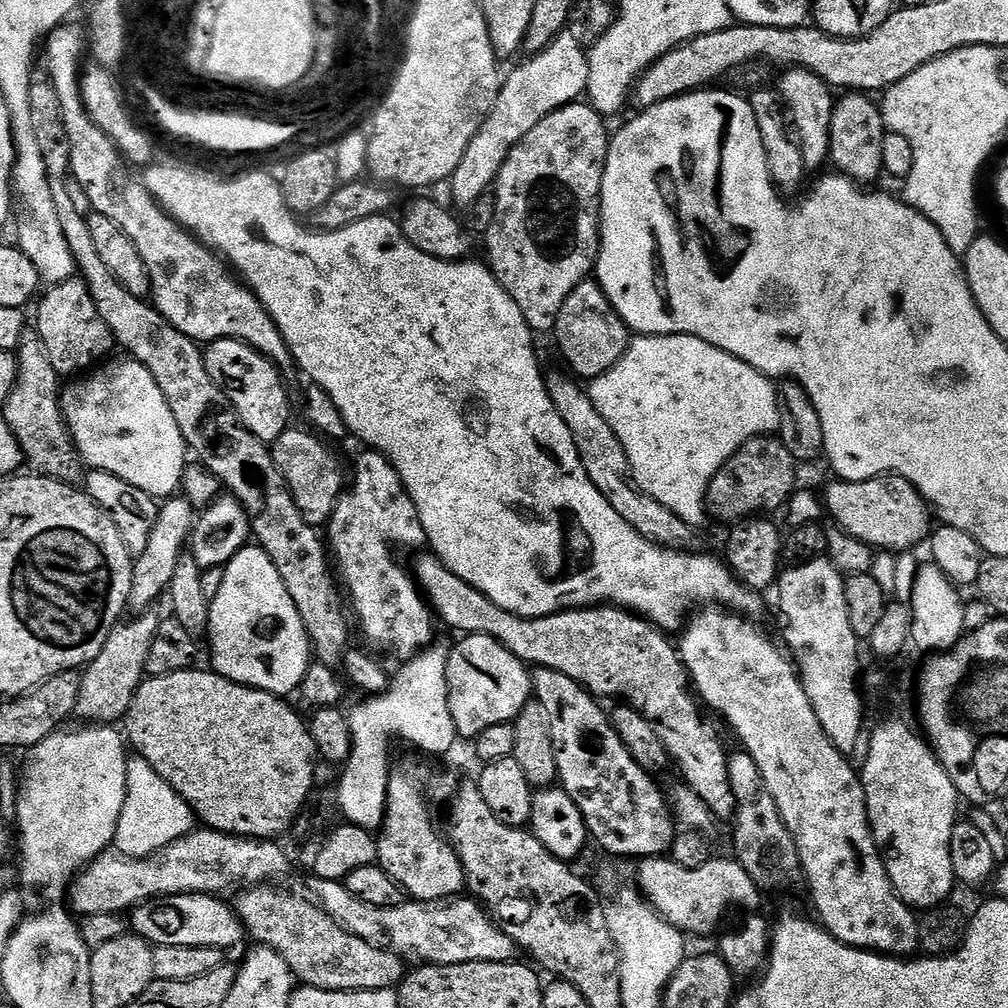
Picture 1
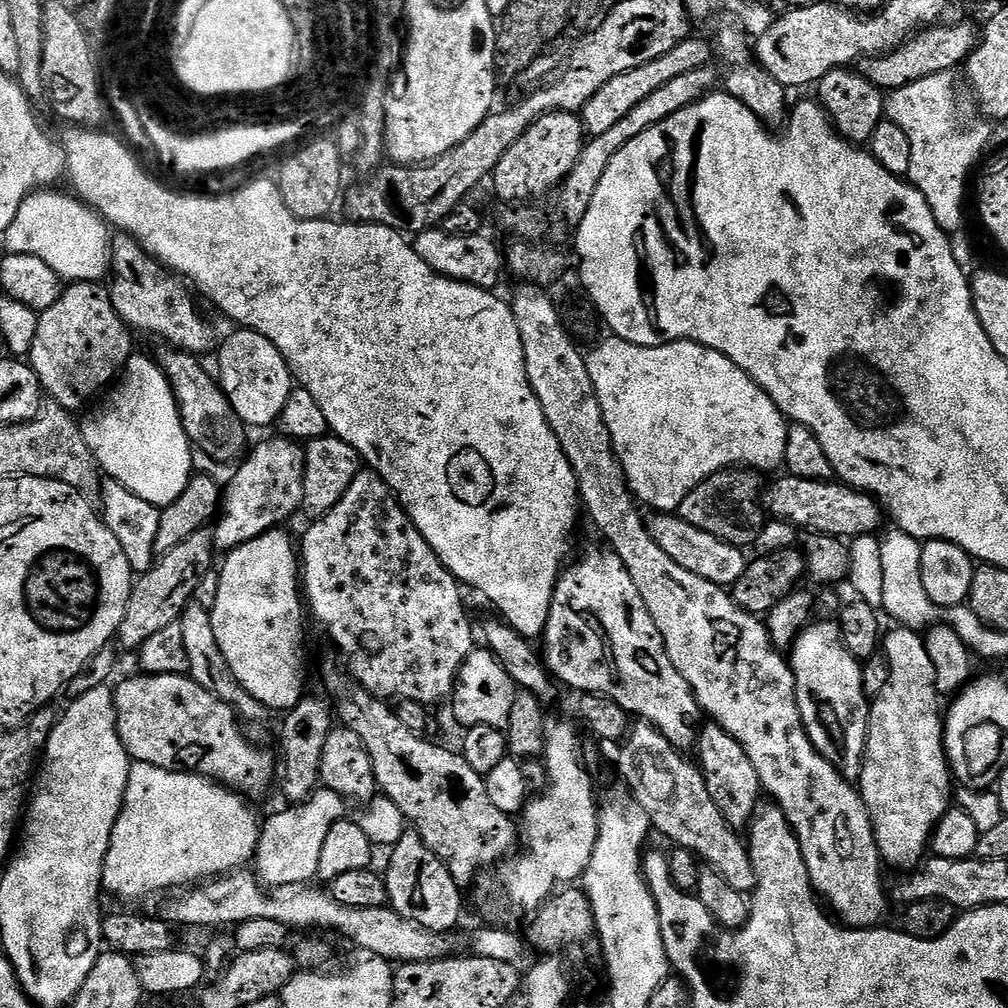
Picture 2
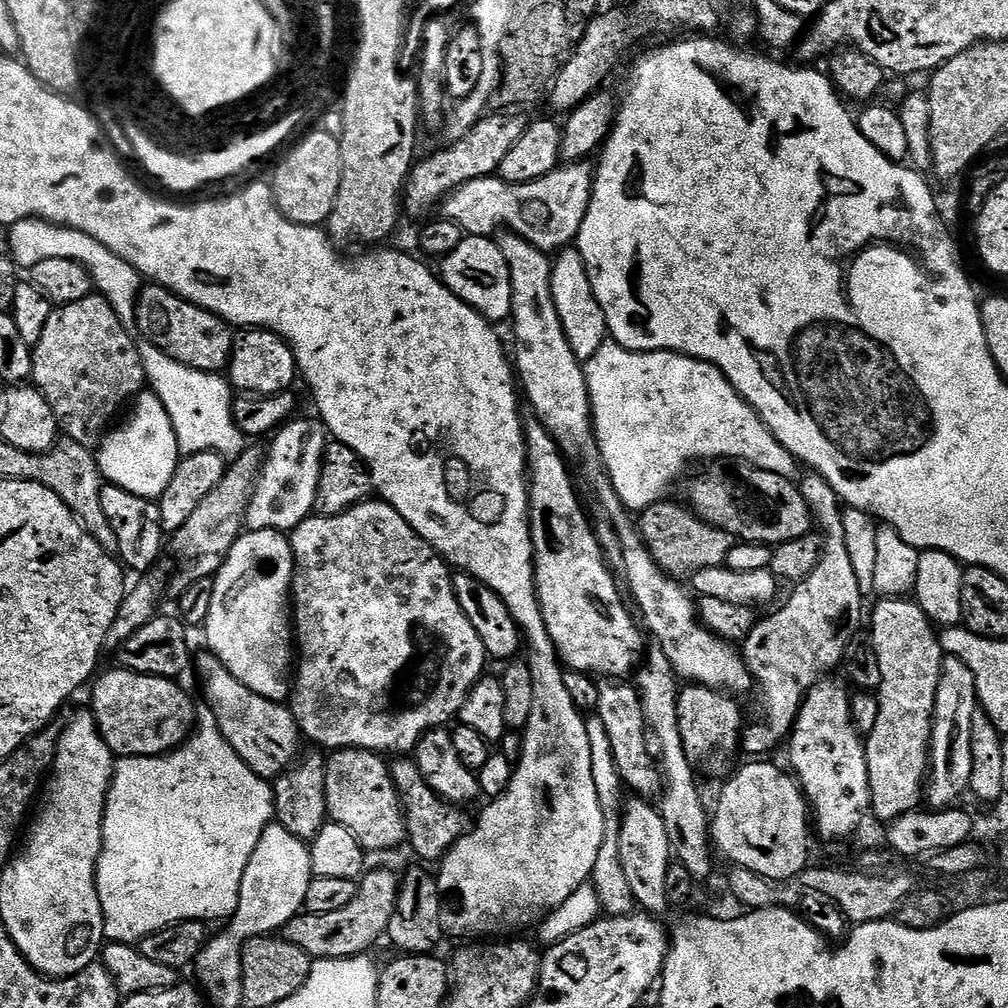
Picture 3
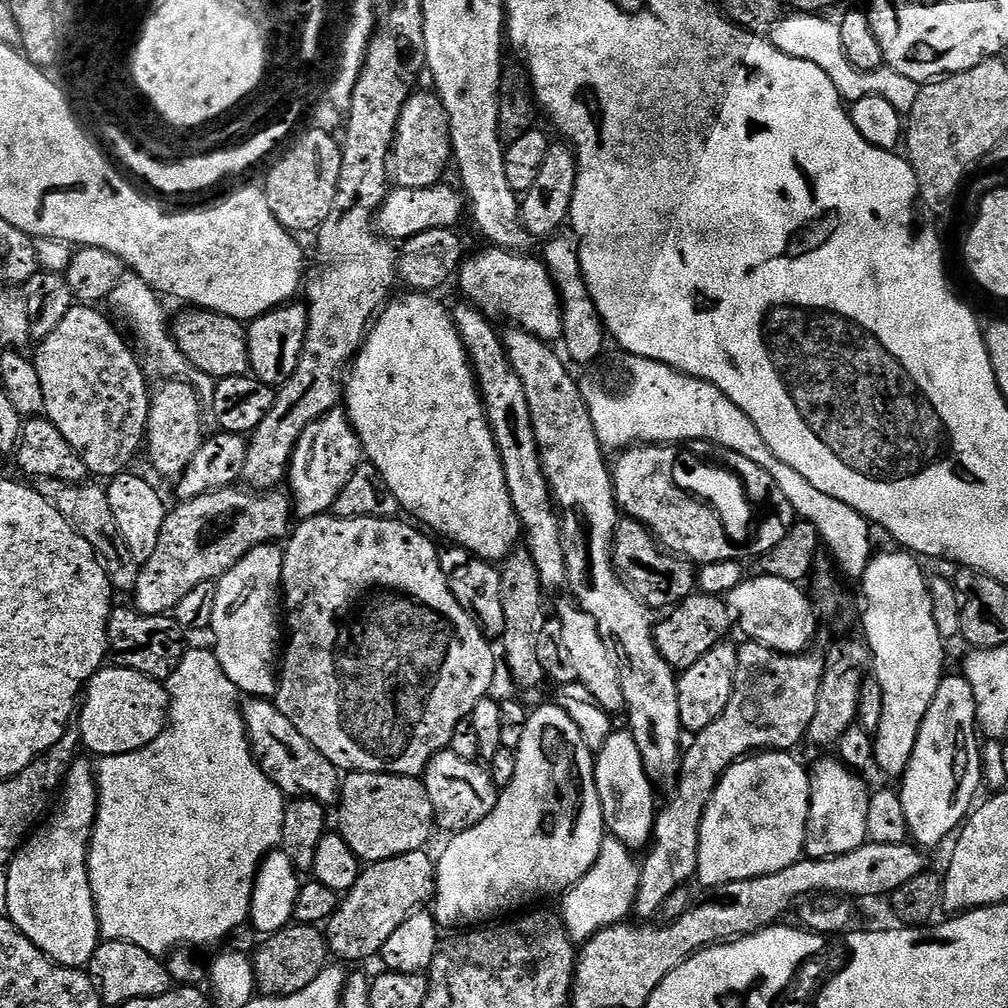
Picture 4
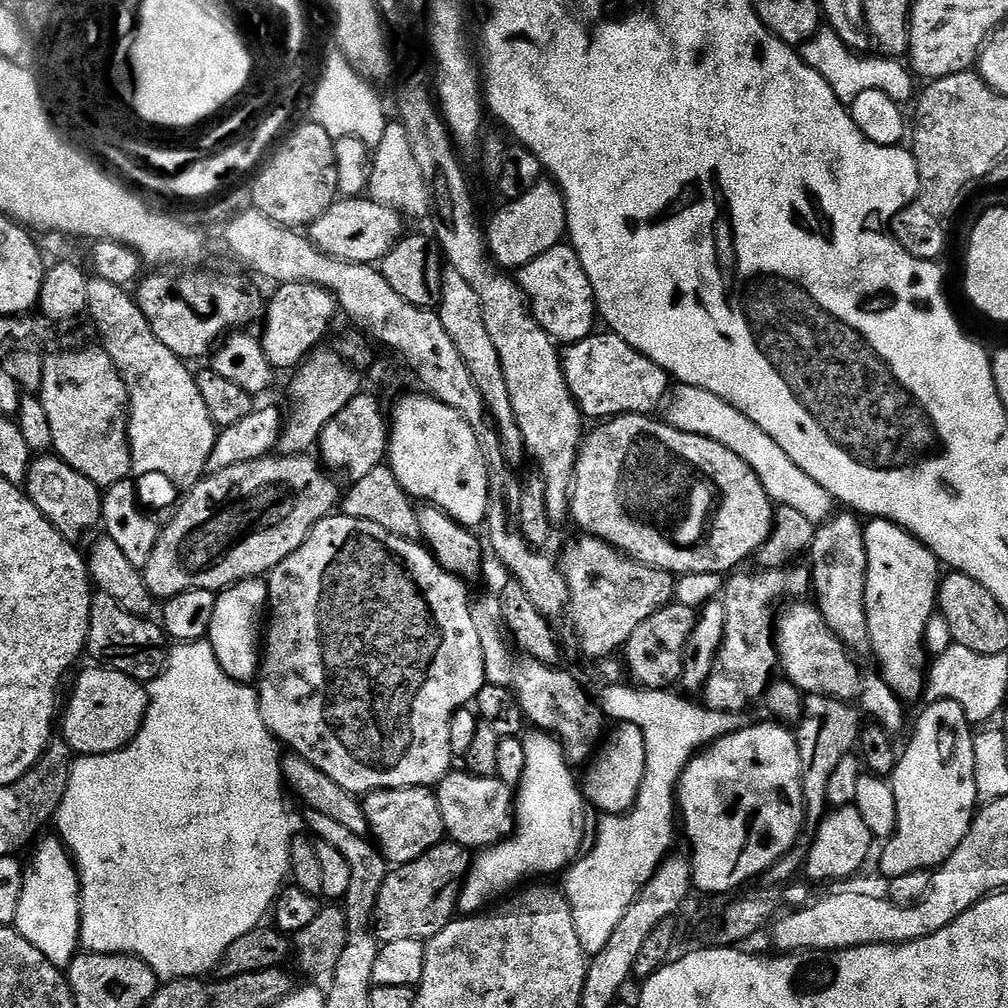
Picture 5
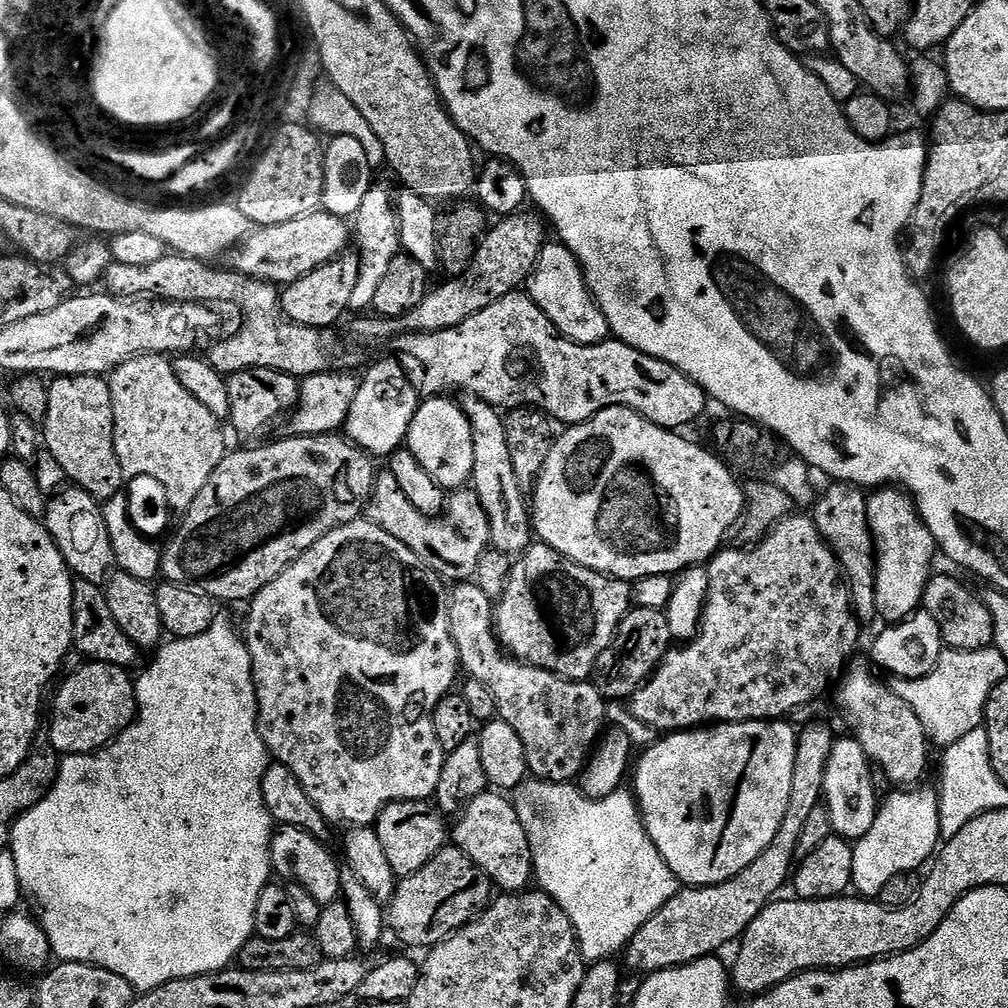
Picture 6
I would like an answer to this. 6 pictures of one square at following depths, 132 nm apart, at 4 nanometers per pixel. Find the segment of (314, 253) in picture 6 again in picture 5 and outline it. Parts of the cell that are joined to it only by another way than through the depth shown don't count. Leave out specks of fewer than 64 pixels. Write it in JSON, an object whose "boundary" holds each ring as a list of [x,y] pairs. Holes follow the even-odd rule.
{"boundary":[[[340,198],[310,225],[310,239],[319,252],[330,254],[342,262],[379,265],[386,253],[405,235],[405,217],[390,206],[382,206],[371,198]]]}

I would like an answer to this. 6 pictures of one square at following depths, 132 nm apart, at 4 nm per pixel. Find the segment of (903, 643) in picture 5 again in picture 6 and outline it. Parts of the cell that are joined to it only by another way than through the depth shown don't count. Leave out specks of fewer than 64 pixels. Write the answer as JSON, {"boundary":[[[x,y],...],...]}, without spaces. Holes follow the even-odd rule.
{"boundary":[[[885,486],[868,496],[868,517],[876,539],[876,614],[888,624],[899,624],[924,603],[924,591],[933,575],[932,559],[938,556],[936,540],[924,525],[907,492]]]}

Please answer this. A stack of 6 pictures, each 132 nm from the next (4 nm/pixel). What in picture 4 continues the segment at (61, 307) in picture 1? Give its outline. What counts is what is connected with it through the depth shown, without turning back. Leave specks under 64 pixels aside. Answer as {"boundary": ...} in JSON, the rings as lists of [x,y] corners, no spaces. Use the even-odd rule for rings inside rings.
{"boundary":[[[74,306],[66,318],[62,318],[50,335],[35,345],[34,363],[38,379],[42,381],[43,415],[62,433],[62,438],[70,442],[76,456],[86,462],[93,477],[111,478],[119,472],[127,472],[133,467],[132,459],[141,455],[148,434],[148,415],[151,410],[152,392],[144,377],[141,357],[132,353],[133,345],[120,337],[120,332],[100,313],[96,306]]]}

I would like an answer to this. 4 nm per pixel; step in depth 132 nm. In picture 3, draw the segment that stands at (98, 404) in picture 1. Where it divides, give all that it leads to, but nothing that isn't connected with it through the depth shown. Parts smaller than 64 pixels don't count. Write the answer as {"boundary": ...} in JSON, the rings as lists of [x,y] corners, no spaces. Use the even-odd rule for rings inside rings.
{"boundary":[[[141,392],[131,408],[128,421],[121,428],[113,427],[98,445],[100,474],[107,483],[130,490],[130,494],[156,500],[166,486],[170,486],[170,478],[174,478],[174,470],[180,465],[182,453],[178,438],[170,422],[170,414],[166,414],[166,406],[162,406],[155,392]]]}

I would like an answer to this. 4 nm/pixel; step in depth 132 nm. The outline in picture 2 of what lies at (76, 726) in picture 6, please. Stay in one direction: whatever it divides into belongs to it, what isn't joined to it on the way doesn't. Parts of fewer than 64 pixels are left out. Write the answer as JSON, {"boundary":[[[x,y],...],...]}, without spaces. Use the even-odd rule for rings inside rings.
{"boundary":[[[135,674],[120,685],[115,685],[116,698],[116,732],[120,735],[122,746],[133,761],[142,764],[153,764],[171,772],[195,772],[197,776],[209,776],[218,784],[240,793],[245,798],[260,796],[268,787],[273,787],[278,776],[278,760],[264,748],[248,741],[243,732],[241,721],[235,708],[222,702],[210,690],[198,686],[192,677],[182,676],[149,676]]]}

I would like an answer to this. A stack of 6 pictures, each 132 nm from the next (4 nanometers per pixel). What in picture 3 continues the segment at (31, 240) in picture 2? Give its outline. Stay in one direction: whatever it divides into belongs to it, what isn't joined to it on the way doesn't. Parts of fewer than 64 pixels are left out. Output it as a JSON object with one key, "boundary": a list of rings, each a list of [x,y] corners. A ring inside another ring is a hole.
{"boundary":[[[39,218],[19,220],[11,225],[9,232],[12,232],[8,236],[8,244],[12,247],[10,255],[15,260],[17,269],[30,270],[38,266],[38,262],[46,262],[46,258],[70,258],[88,268],[95,291],[108,299],[120,321],[126,326],[135,325],[136,303],[140,297],[142,277],[136,267],[126,262],[126,258],[102,246],[102,242],[90,238],[90,234],[65,228],[62,224],[49,224]]]}

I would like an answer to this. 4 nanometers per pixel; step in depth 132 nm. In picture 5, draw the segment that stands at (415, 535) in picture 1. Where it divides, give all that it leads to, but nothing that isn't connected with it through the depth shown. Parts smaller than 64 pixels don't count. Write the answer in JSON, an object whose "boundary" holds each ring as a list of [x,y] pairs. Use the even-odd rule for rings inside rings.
{"boundary":[[[333,514],[326,517],[322,522],[318,522],[318,526],[314,526],[314,530],[310,530],[306,542],[302,542],[302,546],[298,550],[294,550],[294,554],[290,554],[290,558],[278,562],[276,569],[268,573],[266,583],[268,585],[268,613],[266,616],[266,631],[262,636],[262,659],[258,673],[258,695],[260,697],[260,709],[262,710],[262,722],[266,722],[268,731],[276,737],[277,741],[285,749],[291,750],[306,762],[310,762],[310,766],[322,770],[322,774],[326,774],[326,778],[330,778],[333,782],[338,782],[338,786],[342,786],[342,790],[351,792],[357,798],[363,797],[370,792],[377,792],[380,788],[431,789],[439,784],[454,768],[454,764],[452,764],[454,763],[454,757],[450,746],[451,719],[454,718],[455,712],[460,708],[469,707],[477,699],[479,692],[482,691],[485,685],[482,645],[478,640],[477,631],[474,630],[471,610],[469,608],[470,595],[468,596],[467,590],[469,587],[465,584],[465,581],[461,580],[458,576],[449,574],[432,557],[431,552],[428,551],[423,543],[407,540],[398,534],[390,534],[390,530],[382,530],[382,526],[374,526],[374,522],[362,522],[358,518],[350,518],[343,514]]]}

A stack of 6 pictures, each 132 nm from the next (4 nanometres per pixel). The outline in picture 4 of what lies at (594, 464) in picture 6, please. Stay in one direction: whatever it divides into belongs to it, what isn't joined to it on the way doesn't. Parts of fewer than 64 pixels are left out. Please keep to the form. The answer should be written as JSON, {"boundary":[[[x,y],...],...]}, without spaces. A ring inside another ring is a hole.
{"boundary":[[[642,444],[623,449],[620,456],[611,465],[612,489],[616,491],[616,503],[619,511],[629,520],[636,520],[643,524],[653,537],[667,551],[683,558],[691,560],[693,565],[709,564],[710,562],[722,562],[723,560],[747,561],[747,556],[763,558],[786,538],[786,534],[792,529],[794,513],[790,502],[786,502],[786,494],[778,490],[774,478],[762,470],[750,458],[742,458],[742,454],[731,452],[726,448],[728,460],[732,470],[738,470],[746,480],[746,498],[752,508],[752,522],[742,540],[738,540],[738,548],[728,542],[724,536],[716,536],[712,542],[712,532],[716,532],[716,516],[704,508],[698,508],[694,502],[690,502],[682,492],[676,490],[676,455],[678,447],[662,444]]]}

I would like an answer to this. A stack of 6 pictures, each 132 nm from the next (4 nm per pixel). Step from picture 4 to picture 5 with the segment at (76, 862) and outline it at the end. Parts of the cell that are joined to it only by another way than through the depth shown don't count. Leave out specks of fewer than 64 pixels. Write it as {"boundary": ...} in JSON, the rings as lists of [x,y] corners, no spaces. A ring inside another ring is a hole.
{"boundary":[[[41,839],[35,845],[36,853],[23,865],[24,885],[18,898],[15,929],[38,950],[55,968],[67,969],[78,955],[80,940],[80,880],[76,865],[63,840]]]}

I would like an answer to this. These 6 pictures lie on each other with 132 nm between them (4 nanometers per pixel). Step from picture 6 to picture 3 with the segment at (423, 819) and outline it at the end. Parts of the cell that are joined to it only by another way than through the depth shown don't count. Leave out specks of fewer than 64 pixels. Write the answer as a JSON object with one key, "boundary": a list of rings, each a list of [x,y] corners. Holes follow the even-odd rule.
{"boundary":[[[337,748],[327,757],[326,770],[326,806],[331,823],[346,826],[354,838],[364,847],[365,853],[388,852],[401,843],[405,843],[408,827],[404,821],[404,805],[392,781],[392,770],[381,753],[362,750],[361,748]]]}

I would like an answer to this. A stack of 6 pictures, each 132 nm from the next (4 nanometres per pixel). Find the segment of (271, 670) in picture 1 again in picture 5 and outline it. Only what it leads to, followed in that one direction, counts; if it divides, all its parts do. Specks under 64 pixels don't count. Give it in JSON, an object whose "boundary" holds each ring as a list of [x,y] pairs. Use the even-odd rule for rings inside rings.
{"boundary":[[[260,578],[243,580],[217,595],[214,618],[210,618],[210,630],[206,639],[212,645],[222,670],[226,670],[230,678],[241,682],[257,679],[262,659],[262,629],[266,624],[267,607],[268,585]]]}

